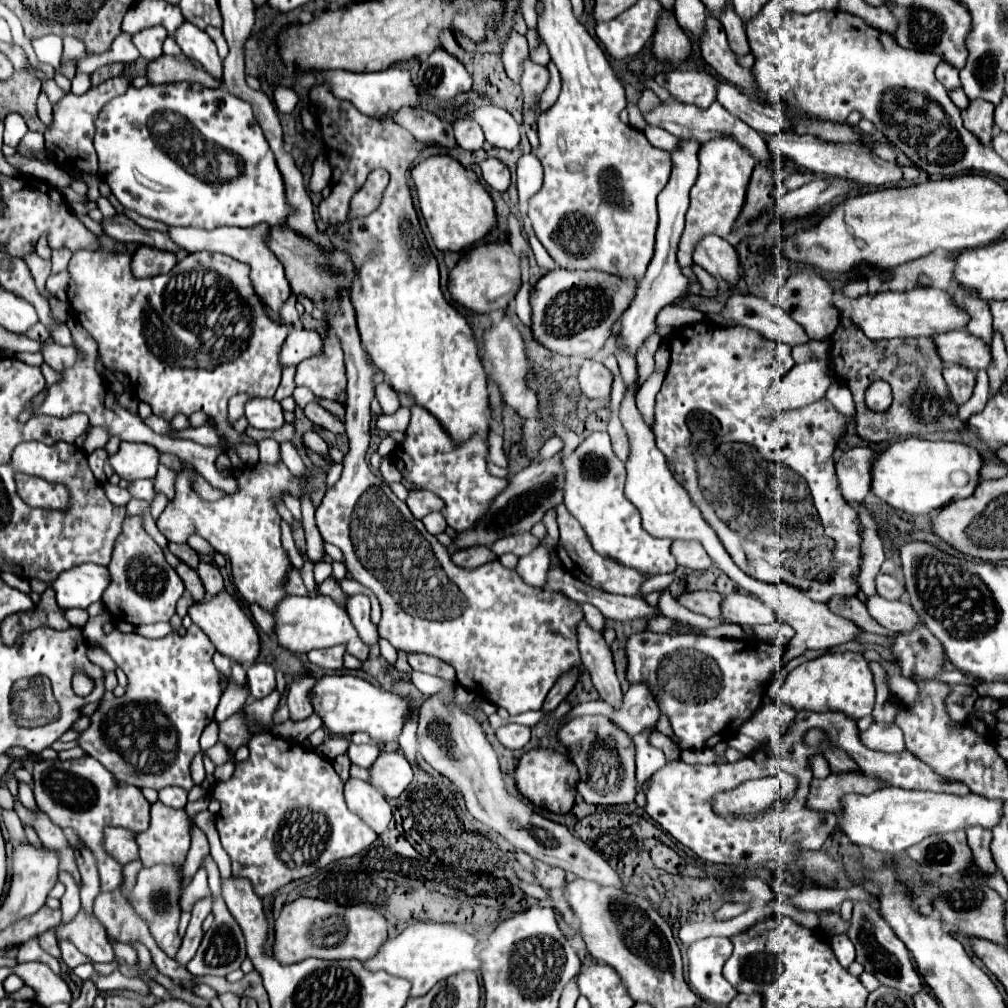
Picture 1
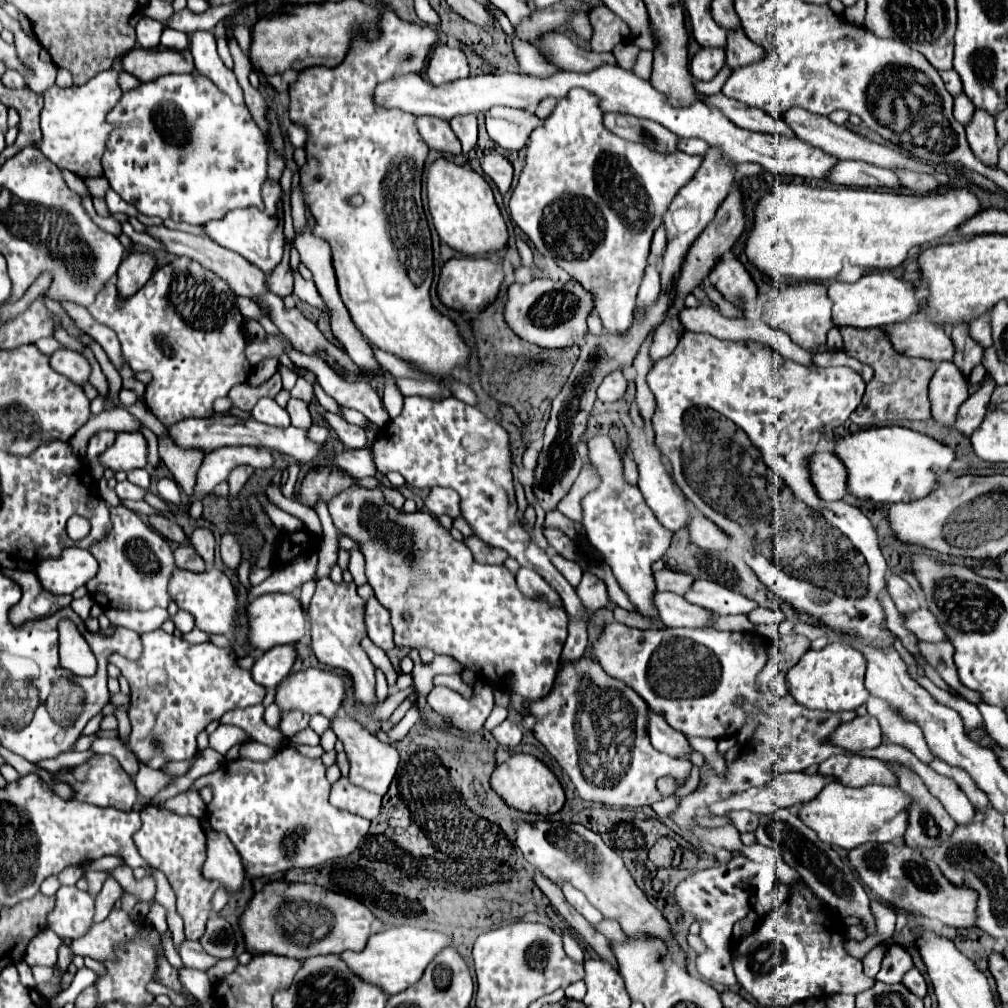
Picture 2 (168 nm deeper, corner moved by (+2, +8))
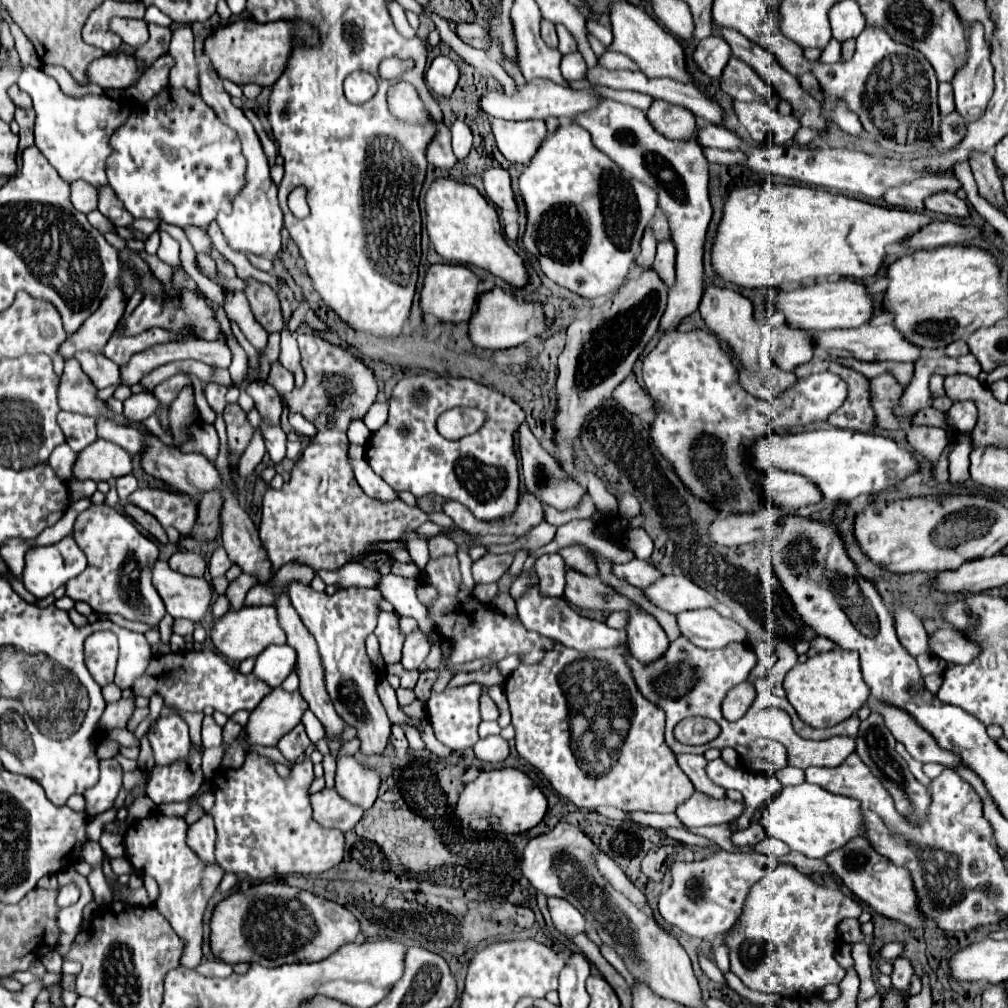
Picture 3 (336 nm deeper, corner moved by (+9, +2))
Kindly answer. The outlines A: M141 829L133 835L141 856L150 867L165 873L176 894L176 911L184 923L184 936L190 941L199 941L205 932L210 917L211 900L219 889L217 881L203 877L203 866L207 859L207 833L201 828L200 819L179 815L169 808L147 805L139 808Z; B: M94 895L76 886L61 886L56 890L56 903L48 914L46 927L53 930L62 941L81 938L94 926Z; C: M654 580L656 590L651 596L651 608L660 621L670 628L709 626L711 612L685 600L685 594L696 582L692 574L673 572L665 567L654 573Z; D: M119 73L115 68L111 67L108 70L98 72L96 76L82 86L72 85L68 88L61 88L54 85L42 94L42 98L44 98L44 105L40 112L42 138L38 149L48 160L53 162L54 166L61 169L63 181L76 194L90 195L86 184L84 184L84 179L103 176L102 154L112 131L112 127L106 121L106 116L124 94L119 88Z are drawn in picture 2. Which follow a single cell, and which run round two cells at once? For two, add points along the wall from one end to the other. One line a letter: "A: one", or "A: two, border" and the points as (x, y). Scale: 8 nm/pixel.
A: one
B: one
C: two, border (656, 590), (666, 590), (684, 597)
D: two, border (61, 169), (68, 169), (83, 179)

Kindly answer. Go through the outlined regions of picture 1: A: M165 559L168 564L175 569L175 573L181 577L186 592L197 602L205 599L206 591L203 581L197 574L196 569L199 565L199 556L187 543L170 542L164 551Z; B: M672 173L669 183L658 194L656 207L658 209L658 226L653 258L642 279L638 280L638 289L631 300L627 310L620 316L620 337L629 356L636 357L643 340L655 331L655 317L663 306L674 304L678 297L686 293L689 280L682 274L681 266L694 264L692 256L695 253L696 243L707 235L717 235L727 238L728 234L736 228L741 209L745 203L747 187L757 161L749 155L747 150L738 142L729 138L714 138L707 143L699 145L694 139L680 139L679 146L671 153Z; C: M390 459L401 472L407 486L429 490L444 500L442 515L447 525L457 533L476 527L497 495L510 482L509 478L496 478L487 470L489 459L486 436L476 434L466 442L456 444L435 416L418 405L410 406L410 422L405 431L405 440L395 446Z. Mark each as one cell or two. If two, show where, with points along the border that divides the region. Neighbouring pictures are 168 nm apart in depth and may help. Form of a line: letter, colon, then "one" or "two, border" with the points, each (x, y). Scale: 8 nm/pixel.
A: two, border (167, 549), (191, 568), (195, 569)
B: two, border (700, 145), (697, 174), (689, 190), (689, 203), (677, 244), (676, 259), (680, 266)
C: one

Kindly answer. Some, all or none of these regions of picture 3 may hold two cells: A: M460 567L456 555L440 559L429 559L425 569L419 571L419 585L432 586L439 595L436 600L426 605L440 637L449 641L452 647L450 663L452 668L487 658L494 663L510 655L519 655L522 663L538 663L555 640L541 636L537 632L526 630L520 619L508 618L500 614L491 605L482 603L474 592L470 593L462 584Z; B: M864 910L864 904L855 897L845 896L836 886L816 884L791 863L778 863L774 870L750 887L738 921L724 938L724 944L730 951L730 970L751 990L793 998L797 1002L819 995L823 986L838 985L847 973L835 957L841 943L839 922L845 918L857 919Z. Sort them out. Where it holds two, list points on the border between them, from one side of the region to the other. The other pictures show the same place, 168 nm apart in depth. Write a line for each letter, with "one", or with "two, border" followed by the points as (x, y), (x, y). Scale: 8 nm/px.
A: one
B: one

